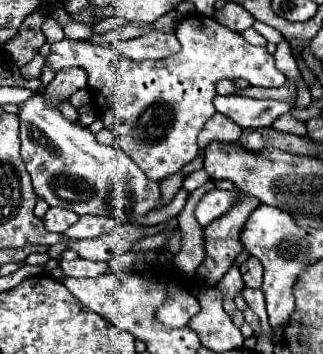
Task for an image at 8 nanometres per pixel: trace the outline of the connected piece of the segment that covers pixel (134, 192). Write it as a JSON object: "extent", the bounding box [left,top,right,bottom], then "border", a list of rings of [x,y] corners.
{"extent":[19,93,159,217],"border":[[[37,93],[25,103],[19,103],[19,125],[21,125],[21,157],[25,161],[25,167],[31,175],[33,189],[37,197],[41,197],[49,207],[63,207],[77,215],[103,215],[103,217],[115,217],[115,215],[145,215],[153,209],[153,203],[159,201],[159,185],[155,181],[149,181],[145,173],[127,157],[121,155],[115,147],[101,145],[95,141],[95,135],[71,121],[67,121],[61,111],[55,111],[55,107],[47,105],[47,95]]]}

